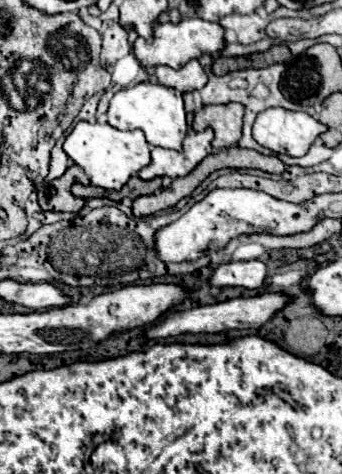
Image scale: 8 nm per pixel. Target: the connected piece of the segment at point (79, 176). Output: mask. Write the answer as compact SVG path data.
M79 165L69 167L59 179L53 179L51 183L43 185L39 189L39 205L43 211L71 211L79 213L81 207L85 205L85 199L75 197L71 193L73 183L83 183L89 185L89 177Z

